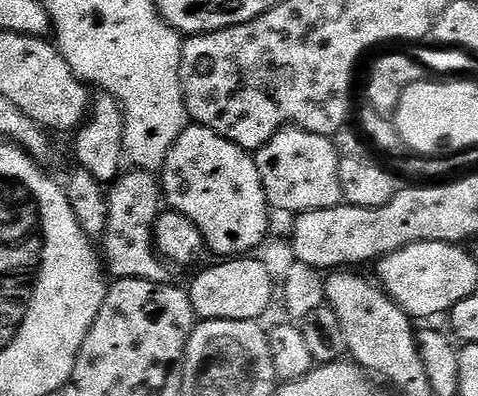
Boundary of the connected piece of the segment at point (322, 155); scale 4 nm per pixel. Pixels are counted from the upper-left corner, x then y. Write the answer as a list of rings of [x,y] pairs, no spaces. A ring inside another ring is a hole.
[[[287,127],[257,150],[254,162],[260,171],[264,195],[271,210],[297,215],[343,204],[338,170],[340,153],[334,150],[334,143],[329,137]]]

